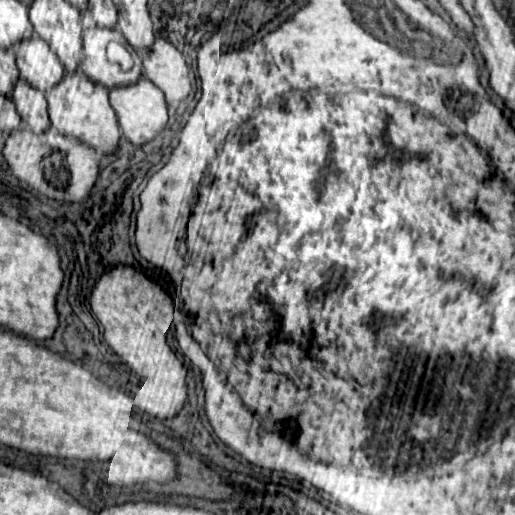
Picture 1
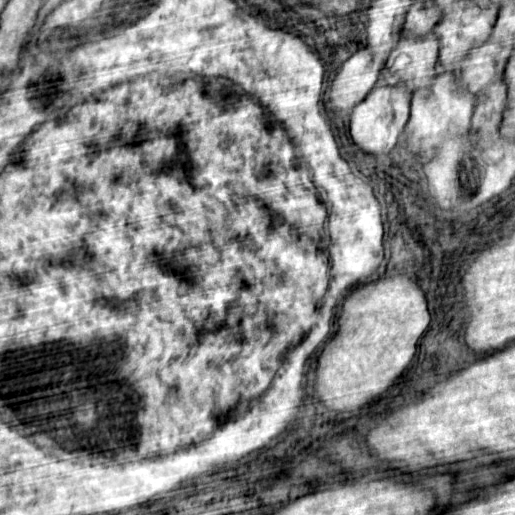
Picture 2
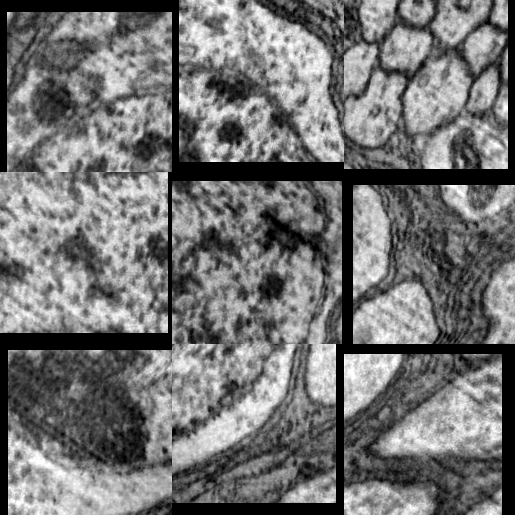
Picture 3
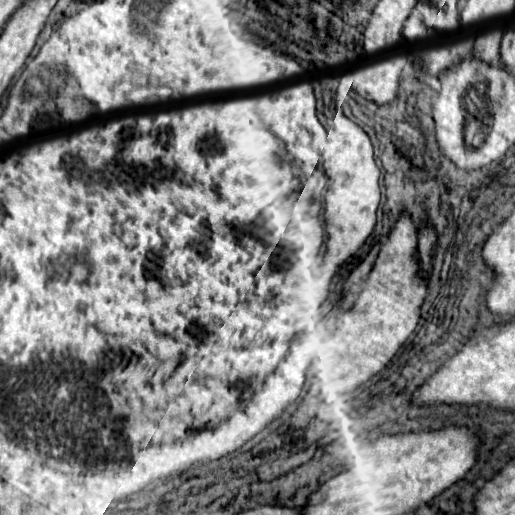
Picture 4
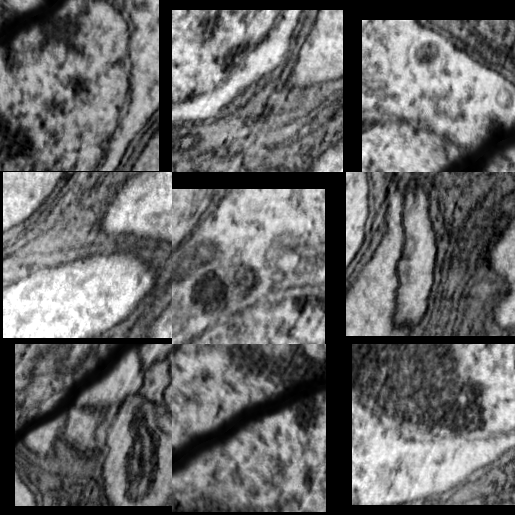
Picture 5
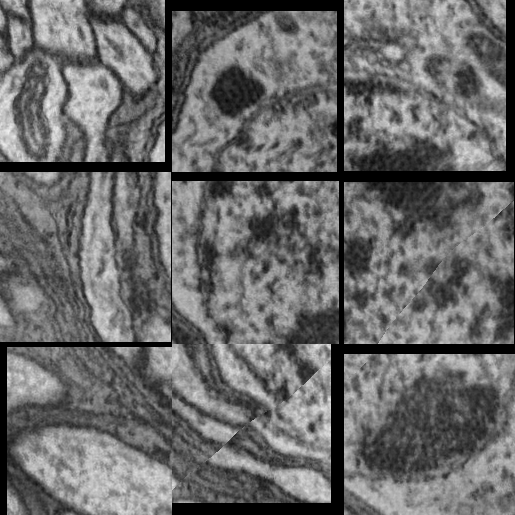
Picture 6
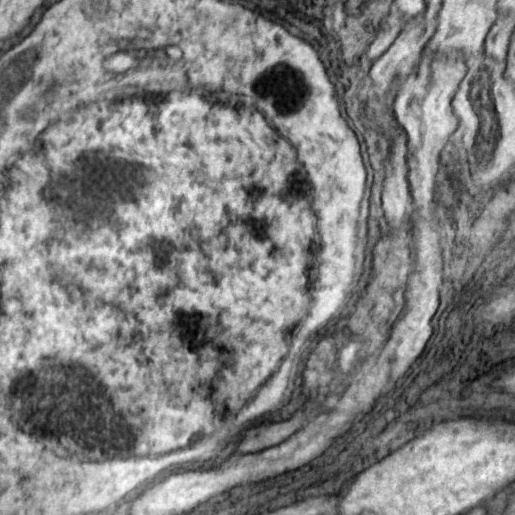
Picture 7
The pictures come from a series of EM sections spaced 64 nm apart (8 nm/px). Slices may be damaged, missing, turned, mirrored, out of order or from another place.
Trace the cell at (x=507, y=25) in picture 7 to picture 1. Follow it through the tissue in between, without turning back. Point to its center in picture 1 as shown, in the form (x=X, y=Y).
(x=31, y=106)

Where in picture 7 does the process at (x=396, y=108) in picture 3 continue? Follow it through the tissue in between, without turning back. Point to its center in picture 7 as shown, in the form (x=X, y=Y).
(x=400, y=61)

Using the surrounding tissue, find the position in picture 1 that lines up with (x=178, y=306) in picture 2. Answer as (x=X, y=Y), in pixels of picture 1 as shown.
(x=332, y=321)

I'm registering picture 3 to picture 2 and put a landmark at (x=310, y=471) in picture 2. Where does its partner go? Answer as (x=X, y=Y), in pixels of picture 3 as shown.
(x=303, y=458)

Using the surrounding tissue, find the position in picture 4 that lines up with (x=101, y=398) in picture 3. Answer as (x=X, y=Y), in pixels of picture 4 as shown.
(x=84, y=399)

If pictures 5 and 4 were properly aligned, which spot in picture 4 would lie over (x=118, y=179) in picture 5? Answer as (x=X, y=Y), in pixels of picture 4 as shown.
(x=467, y=336)

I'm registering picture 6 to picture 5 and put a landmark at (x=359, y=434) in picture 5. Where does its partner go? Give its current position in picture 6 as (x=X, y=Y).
(x=490, y=474)

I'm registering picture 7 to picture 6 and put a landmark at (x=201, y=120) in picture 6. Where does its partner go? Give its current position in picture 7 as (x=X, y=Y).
(x=315, y=117)

